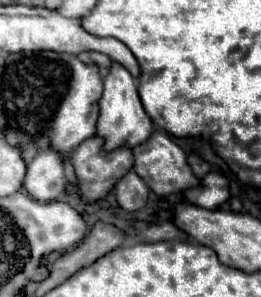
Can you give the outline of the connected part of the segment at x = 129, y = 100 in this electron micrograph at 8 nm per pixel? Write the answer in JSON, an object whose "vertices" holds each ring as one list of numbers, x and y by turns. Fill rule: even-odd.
{"vertices":[[113,62,109,76,105,78,105,90,99,100,99,120,97,120,97,134,105,138,105,150,115,150,119,146,133,148,139,142,145,142,153,134,153,122,149,114,143,110,137,80,131,76,131,72]]}

